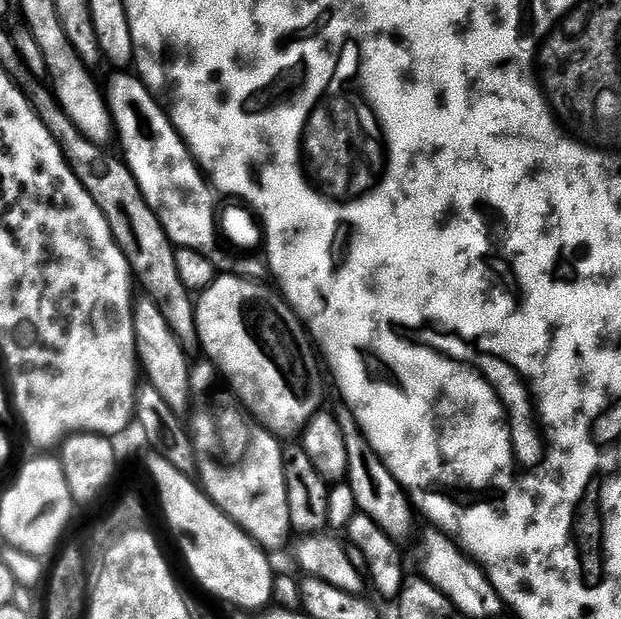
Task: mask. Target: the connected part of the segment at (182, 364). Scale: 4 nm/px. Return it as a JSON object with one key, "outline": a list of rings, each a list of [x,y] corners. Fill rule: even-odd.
{"outline":[[[151,298],[137,299],[132,305],[132,321],[136,331],[136,354],[139,367],[148,375],[147,383],[162,396],[166,406],[177,414],[184,414],[188,408],[188,400],[193,399],[190,378],[190,356],[182,350],[170,322],[162,314],[162,310]]]}

